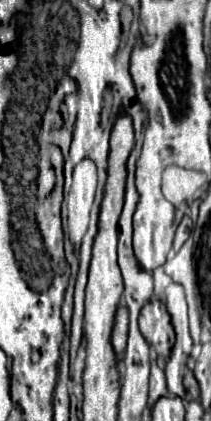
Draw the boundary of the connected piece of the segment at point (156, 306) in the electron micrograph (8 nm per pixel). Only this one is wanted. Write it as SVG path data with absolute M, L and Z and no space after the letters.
M151 299L151 303L147 303L139 315L139 327L145 339L157 347L157 353L167 359L173 345L173 329L163 303Z

